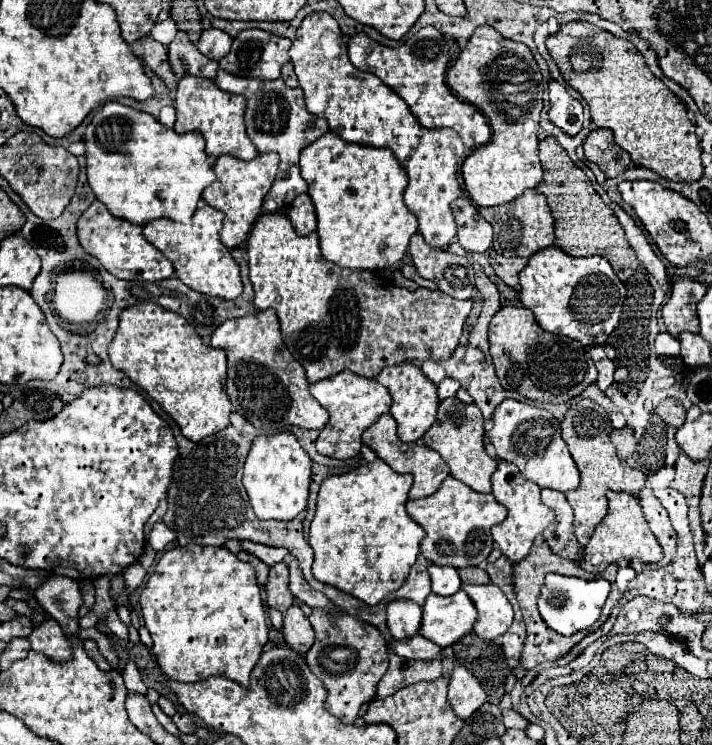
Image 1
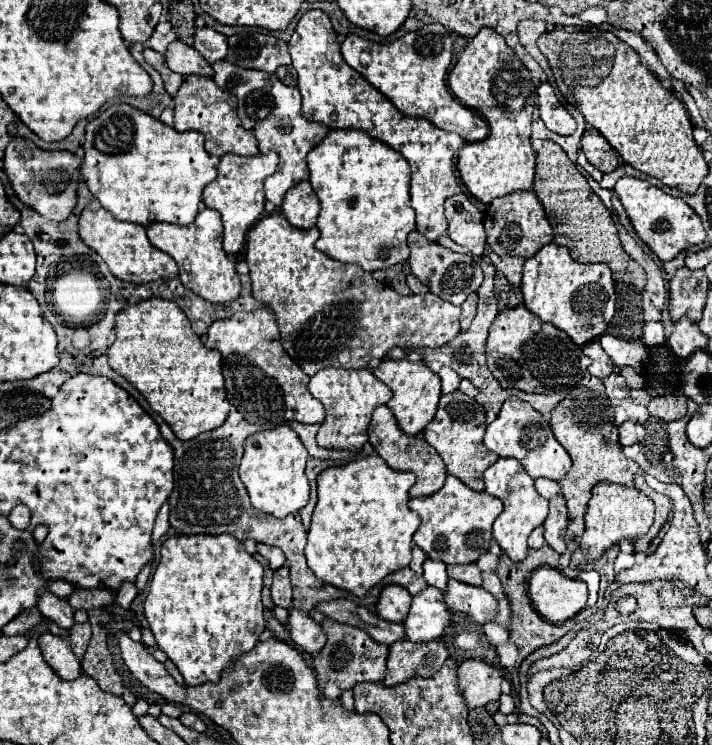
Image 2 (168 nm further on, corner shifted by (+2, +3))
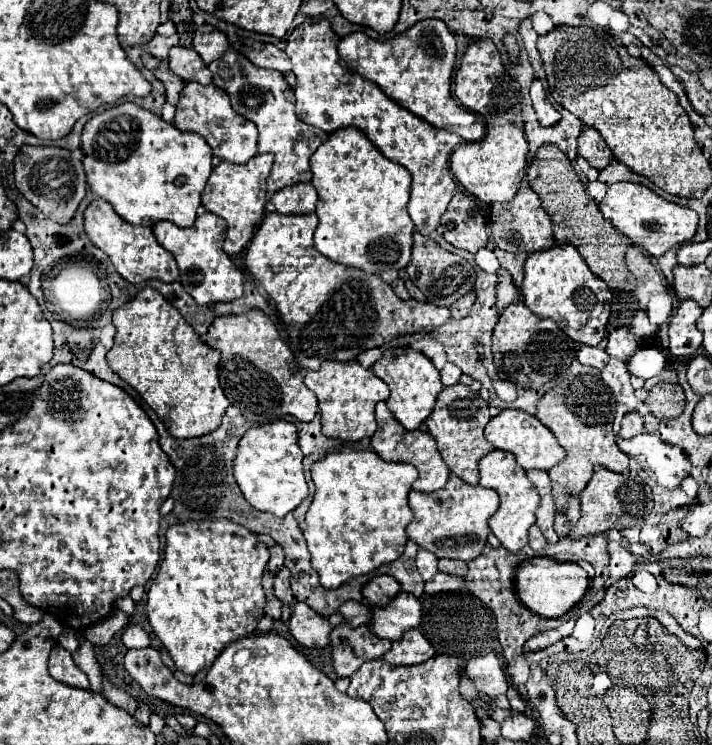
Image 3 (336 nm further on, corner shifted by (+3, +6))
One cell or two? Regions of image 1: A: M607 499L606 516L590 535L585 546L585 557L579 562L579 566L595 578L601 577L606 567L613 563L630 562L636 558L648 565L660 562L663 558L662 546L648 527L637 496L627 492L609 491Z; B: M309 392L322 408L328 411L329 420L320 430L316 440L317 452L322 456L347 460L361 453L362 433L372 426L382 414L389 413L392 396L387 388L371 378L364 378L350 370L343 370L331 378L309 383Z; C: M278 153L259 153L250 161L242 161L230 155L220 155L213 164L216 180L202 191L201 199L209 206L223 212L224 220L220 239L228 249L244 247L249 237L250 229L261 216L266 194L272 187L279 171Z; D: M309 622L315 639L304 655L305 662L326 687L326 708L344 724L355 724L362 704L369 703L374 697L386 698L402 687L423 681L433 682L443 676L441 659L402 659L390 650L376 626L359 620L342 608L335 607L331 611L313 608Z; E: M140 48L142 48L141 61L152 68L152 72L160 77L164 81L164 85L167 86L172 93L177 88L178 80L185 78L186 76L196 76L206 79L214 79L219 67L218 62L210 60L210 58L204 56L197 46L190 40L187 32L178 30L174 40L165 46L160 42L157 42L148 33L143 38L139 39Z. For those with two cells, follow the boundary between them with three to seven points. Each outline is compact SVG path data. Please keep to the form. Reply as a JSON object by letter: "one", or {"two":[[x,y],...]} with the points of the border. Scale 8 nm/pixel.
{"A":"one","B":"one","C":"one","D":{"two":[[390,650],[386,671],[375,687],[376,696]]},"E":{"two":[[167,46],[167,61],[177,80]]}}

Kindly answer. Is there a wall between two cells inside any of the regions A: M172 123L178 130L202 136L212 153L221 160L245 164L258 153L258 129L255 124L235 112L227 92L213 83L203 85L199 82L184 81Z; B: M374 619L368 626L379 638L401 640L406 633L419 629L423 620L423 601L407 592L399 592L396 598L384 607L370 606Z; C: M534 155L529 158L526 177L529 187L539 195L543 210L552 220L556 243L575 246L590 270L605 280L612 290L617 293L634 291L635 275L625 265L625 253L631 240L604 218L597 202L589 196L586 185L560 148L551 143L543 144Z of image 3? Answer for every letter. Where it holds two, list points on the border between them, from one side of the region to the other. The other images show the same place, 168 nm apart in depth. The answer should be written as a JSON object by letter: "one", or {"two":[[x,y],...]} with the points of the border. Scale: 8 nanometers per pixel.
{"A":"one","B":"one","C":"one"}

